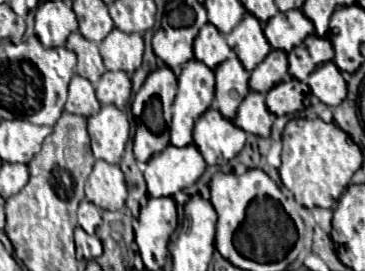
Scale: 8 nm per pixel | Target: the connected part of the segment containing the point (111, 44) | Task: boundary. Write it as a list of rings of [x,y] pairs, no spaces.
[[[113,29],[99,43],[99,51],[109,71],[125,71],[131,75],[141,67],[143,37],[137,33],[123,33],[119,29]]]

